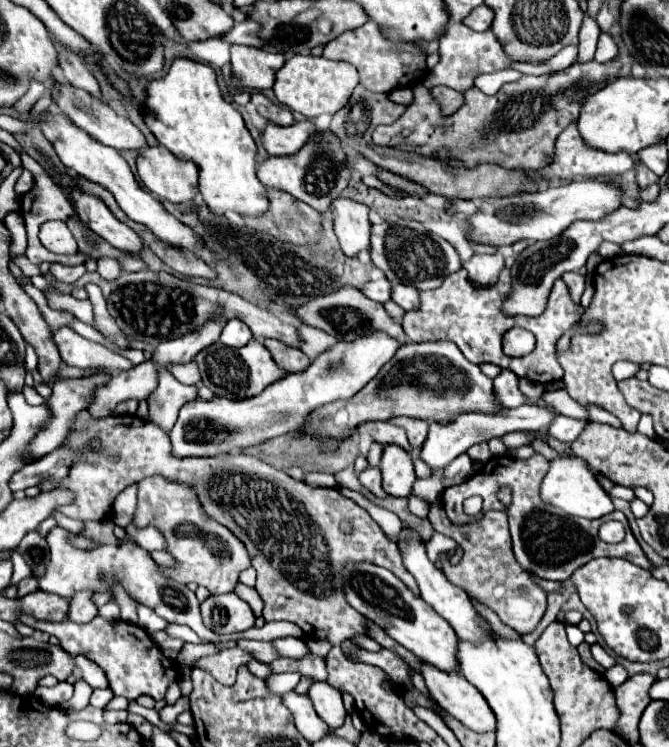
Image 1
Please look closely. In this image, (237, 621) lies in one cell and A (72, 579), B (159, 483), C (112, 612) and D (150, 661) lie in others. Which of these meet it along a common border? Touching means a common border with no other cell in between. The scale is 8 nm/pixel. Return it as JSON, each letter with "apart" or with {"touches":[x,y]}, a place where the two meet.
{"A":{"touches":[203,622]},"B":{"touches":[222,593]},"C":"apart","D":"apart"}

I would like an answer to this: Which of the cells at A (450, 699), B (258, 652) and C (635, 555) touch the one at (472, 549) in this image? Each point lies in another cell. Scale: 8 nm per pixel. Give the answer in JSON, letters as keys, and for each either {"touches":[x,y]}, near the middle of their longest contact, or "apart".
{"A":"apart","B":"apart","C":{"touches":[510,538]}}

